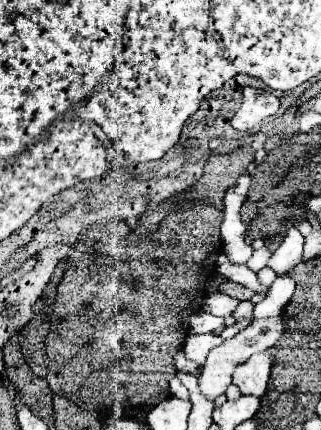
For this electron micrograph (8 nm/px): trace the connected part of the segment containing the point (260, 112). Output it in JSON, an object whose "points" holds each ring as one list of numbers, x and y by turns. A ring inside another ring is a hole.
{"points":[[244,88,244,102,232,118,232,126,240,132,256,130,266,118,274,116,280,108,280,100,266,90]]}

